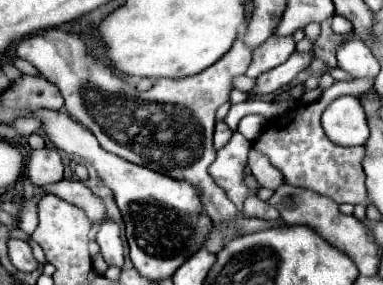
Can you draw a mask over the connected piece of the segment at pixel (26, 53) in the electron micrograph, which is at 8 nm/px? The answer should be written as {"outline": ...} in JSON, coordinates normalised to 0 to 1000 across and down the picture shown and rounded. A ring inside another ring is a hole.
{"outline":[[[629,98],[629,119],[619,126],[619,147],[603,161],[598,189],[577,204],[577,218],[561,218],[546,232],[546,246],[509,260],[504,274],[473,274],[467,288],[441,288],[436,274],[420,274],[399,295],[384,323],[358,323],[352,302],[311,274],[279,225],[264,211],[248,211],[227,189],[222,147],[201,119],[180,119],[164,105],[123,105],[91,126],[76,126],[44,154],[44,196],[81,218],[128,288],[138,288],[159,337],[170,344],[170,379],[191,421],[206,421],[211,442],[222,442],[243,477],[258,491],[264,519],[274,519],[290,540],[305,540],[358,582],[379,582],[389,596],[420,604],[431,618],[446,618],[457,632],[483,632],[509,653],[520,674],[530,737],[556,765],[556,779],[598,772],[619,758],[619,730],[608,709],[587,688],[587,674],[556,639],[556,618],[546,611],[546,582],[561,561],[561,519],[556,519],[556,442],[561,442],[561,393],[567,379],[598,351],[598,323],[608,316],[608,274],[640,260],[645,232],[655,225],[650,161],[640,161],[640,105]]]}

